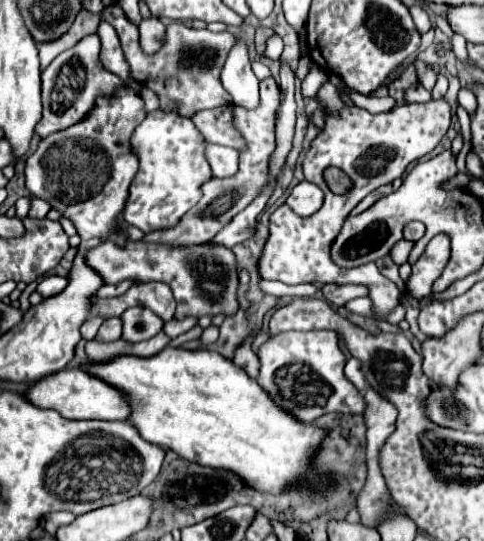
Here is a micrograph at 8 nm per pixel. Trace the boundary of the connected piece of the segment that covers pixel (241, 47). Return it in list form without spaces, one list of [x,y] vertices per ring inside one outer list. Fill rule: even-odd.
[[[237,38],[225,66],[221,70],[221,84],[231,94],[233,102],[243,108],[259,106],[259,80],[255,78],[249,62],[247,42]]]

